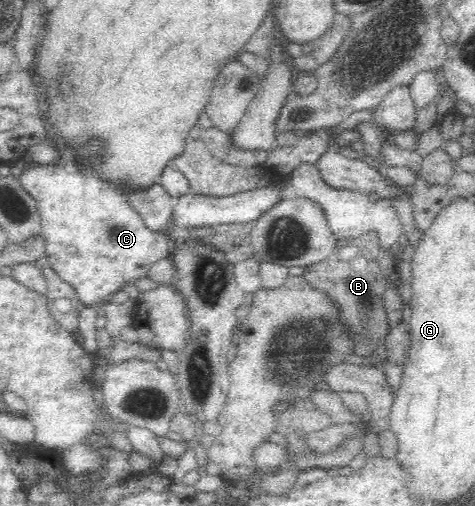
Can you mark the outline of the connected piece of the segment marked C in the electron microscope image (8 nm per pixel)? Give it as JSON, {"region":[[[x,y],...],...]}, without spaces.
{"region":[[[28,162],[19,179],[21,185],[37,202],[42,225],[41,234],[50,245],[46,249],[48,265],[63,278],[63,281],[70,283],[77,290],[83,305],[108,301],[125,285],[145,277],[154,263],[172,257],[171,232],[156,232],[149,229],[128,199],[99,177],[83,175],[66,163],[40,165]]]}

